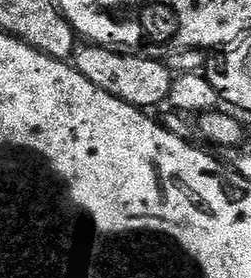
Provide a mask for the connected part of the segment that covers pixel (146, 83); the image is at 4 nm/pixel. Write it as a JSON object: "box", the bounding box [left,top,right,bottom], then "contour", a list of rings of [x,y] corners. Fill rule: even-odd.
{"box":[71,42,175,110],"contour":[[[78,42],[71,63],[79,70],[79,74],[83,74],[83,78],[87,78],[87,82],[95,82],[99,90],[107,90],[107,94],[142,110],[153,110],[156,104],[164,105],[168,101],[175,75],[168,63],[155,60],[151,56],[88,42]]]}

